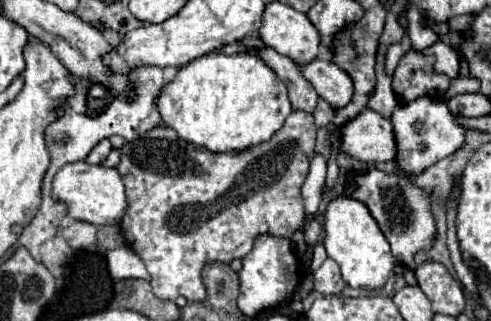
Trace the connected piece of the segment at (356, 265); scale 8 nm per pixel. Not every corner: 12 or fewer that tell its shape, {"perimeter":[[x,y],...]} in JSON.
{"perimeter":[[327,204],[323,244],[351,288],[379,290],[397,266],[367,206]]}

